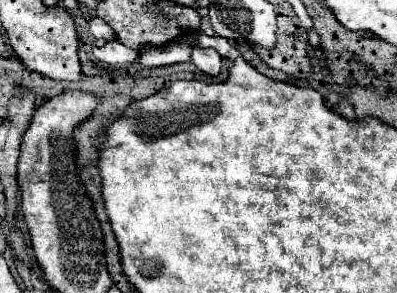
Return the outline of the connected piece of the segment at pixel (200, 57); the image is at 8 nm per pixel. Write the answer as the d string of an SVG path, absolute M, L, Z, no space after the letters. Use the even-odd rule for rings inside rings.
M197 48L193 50L191 62L207 76L217 76L221 70L221 56L213 48Z

